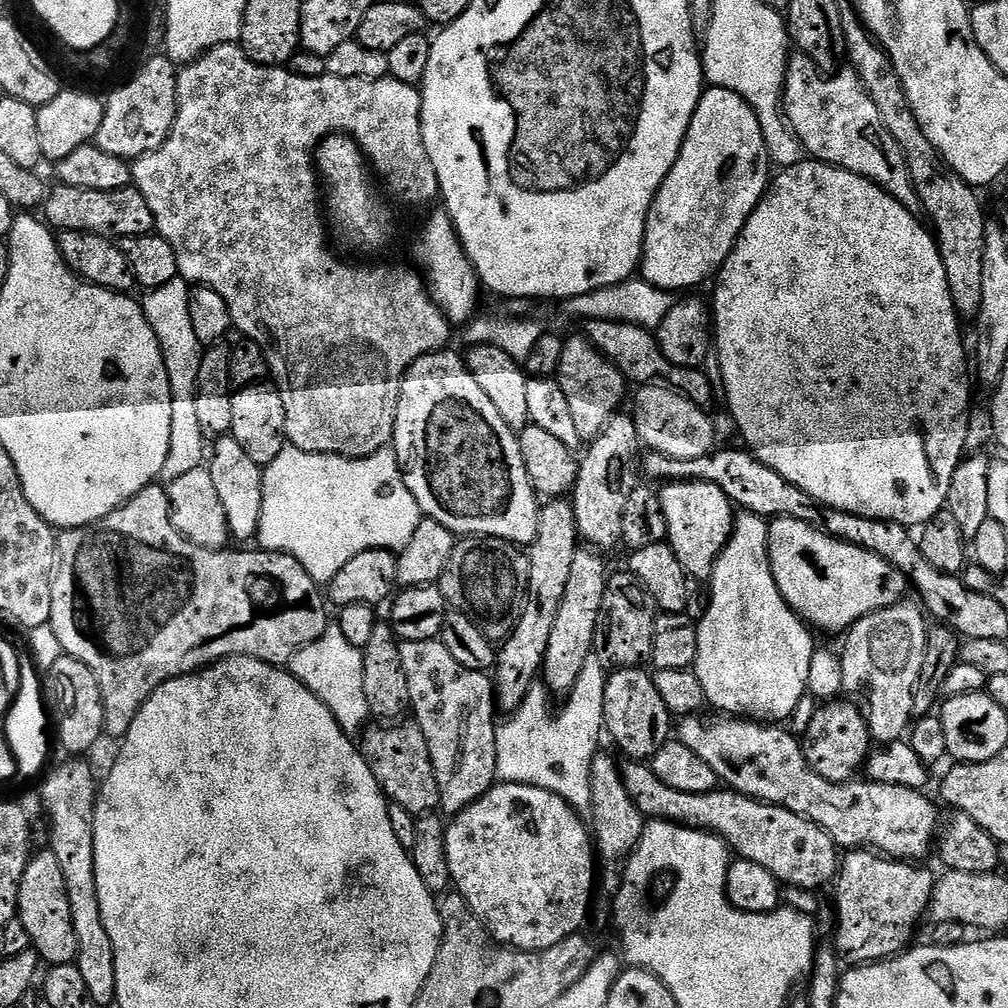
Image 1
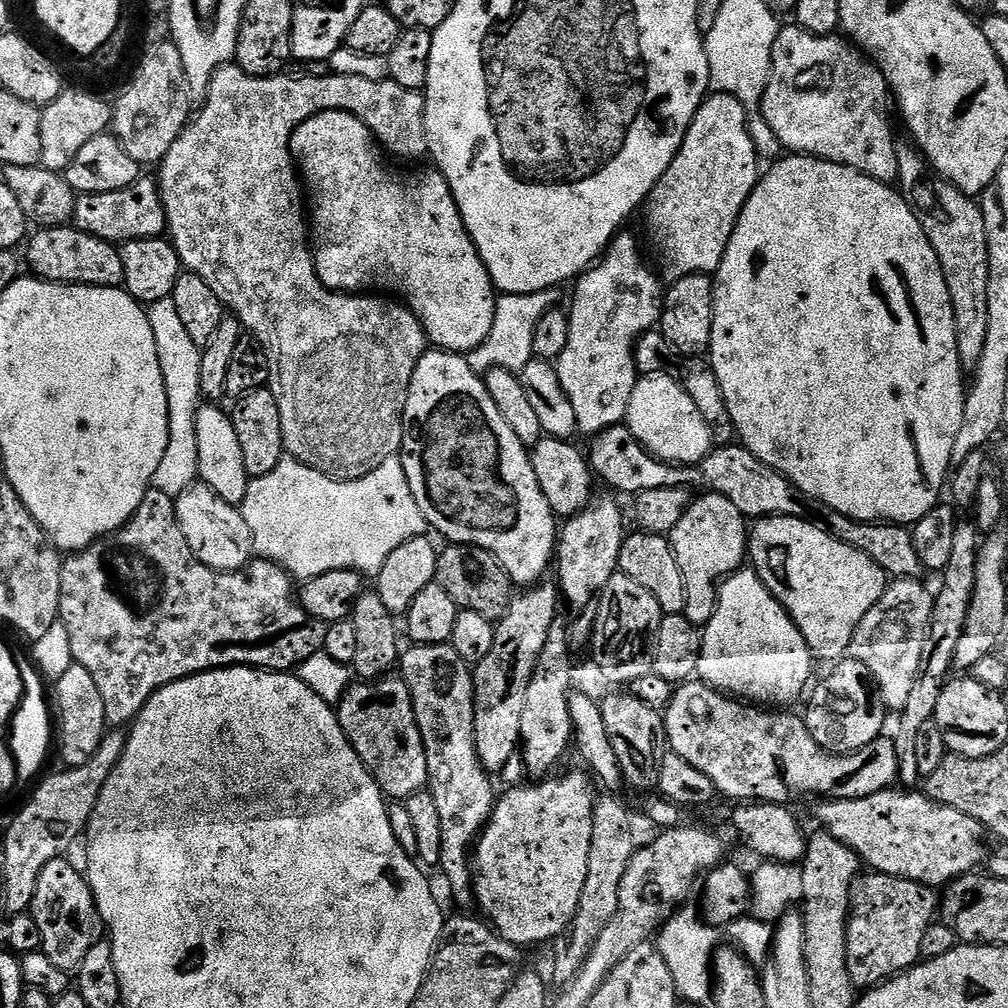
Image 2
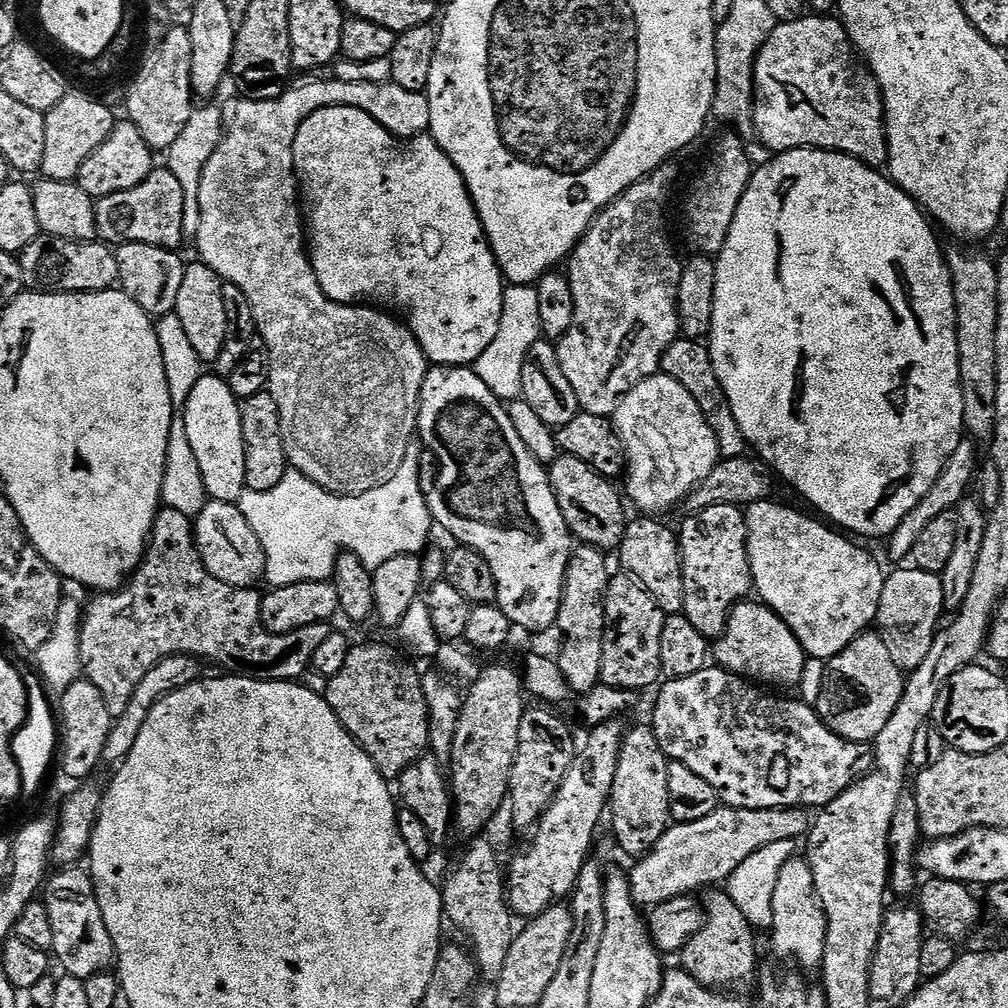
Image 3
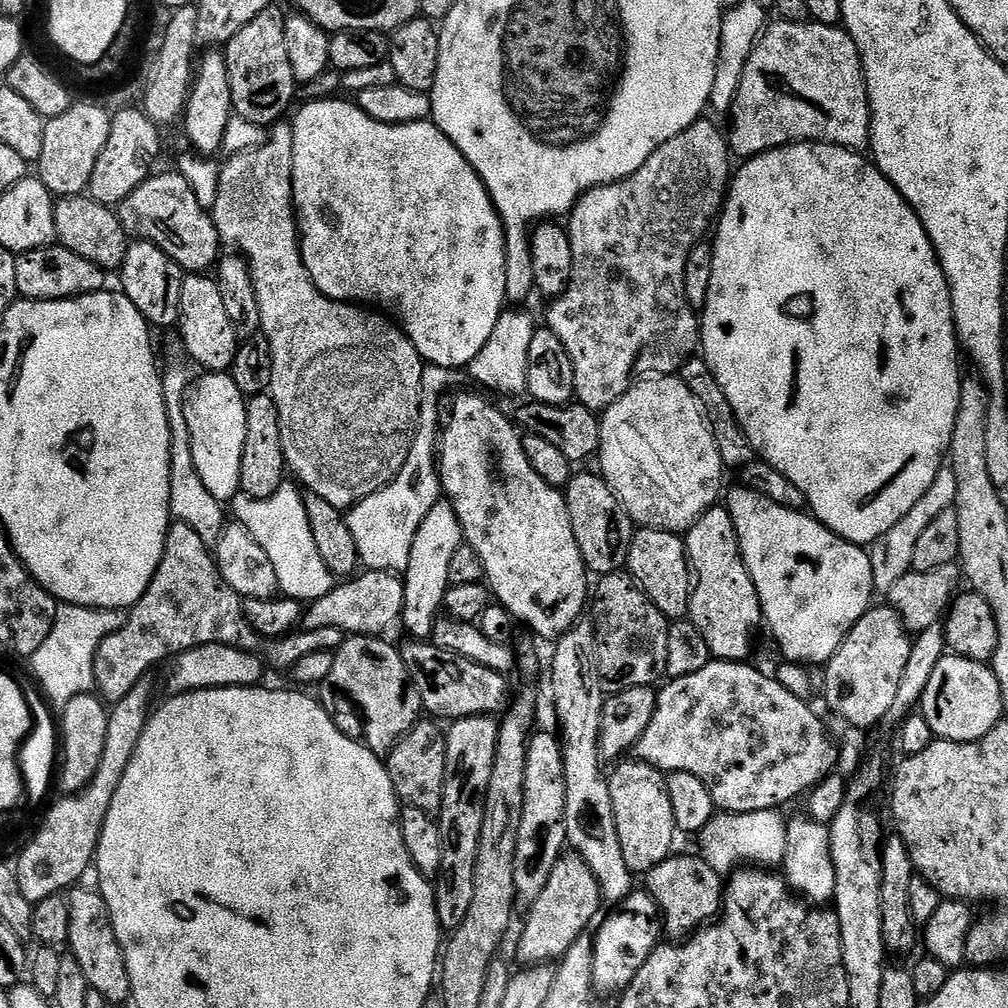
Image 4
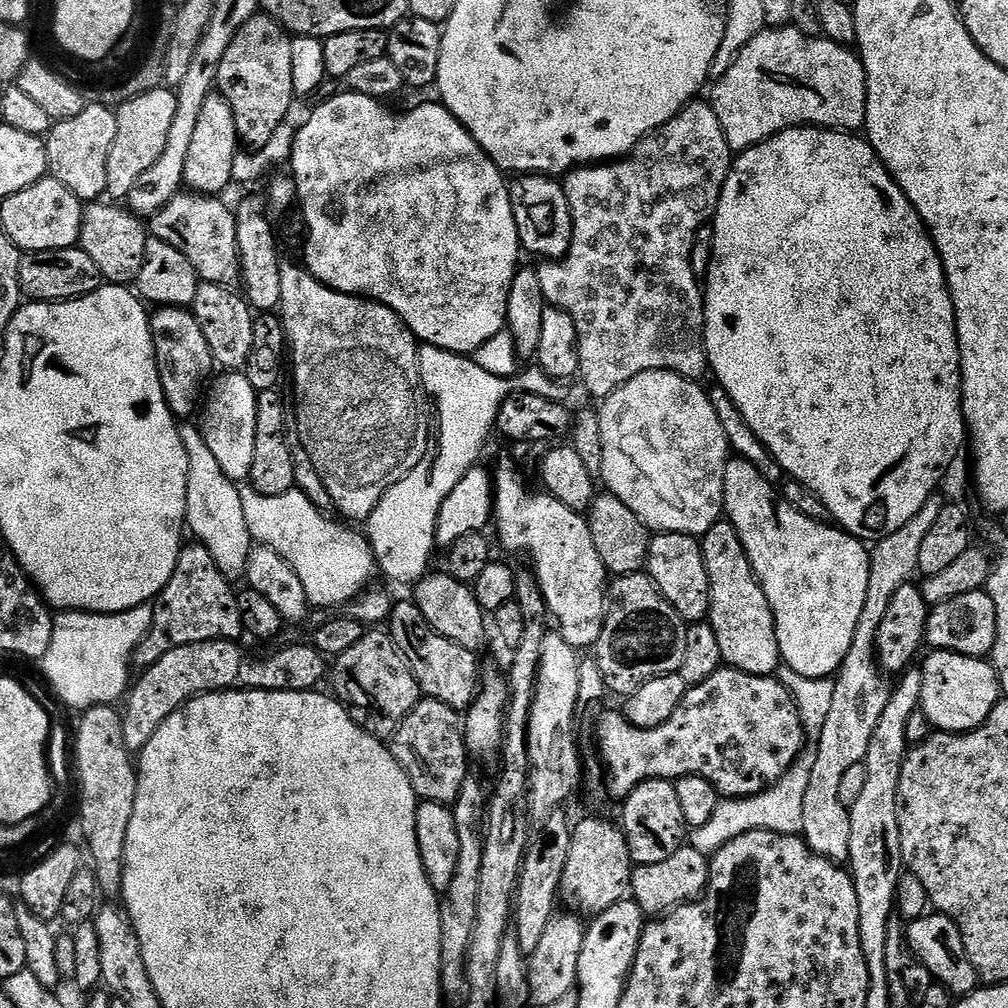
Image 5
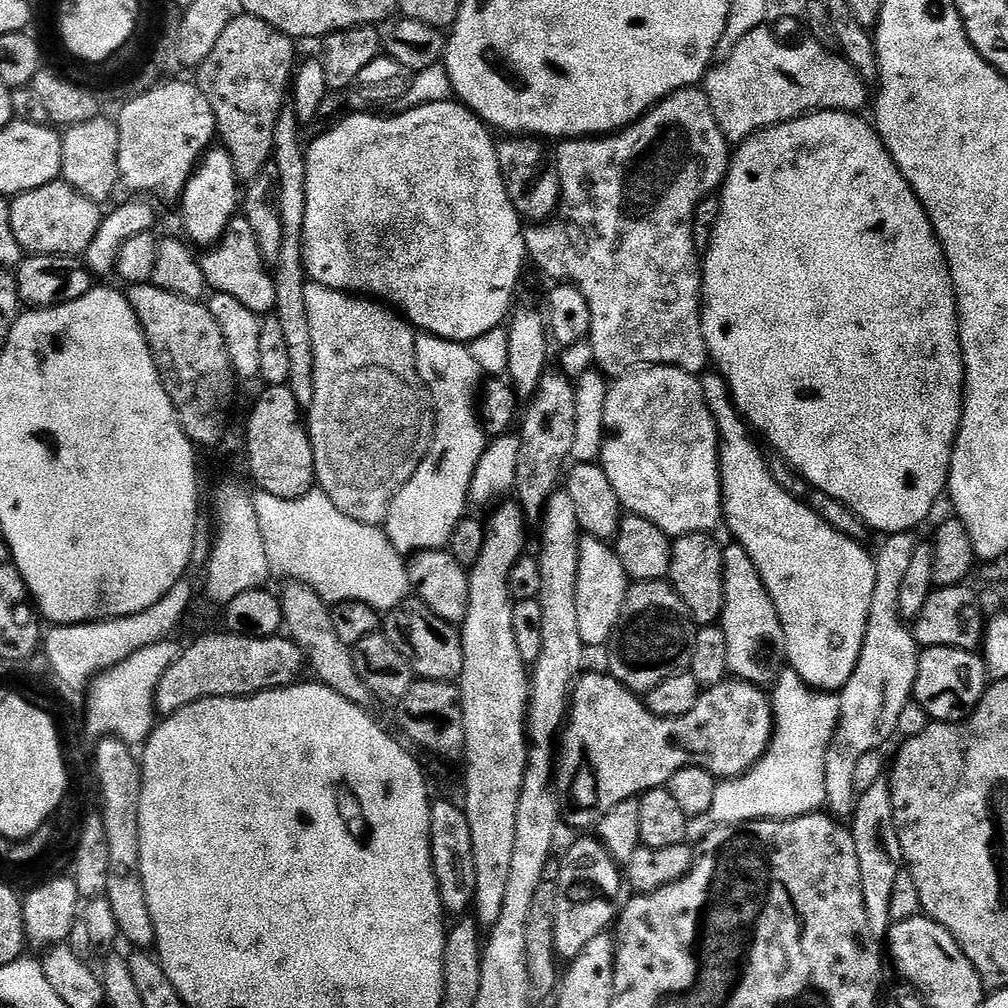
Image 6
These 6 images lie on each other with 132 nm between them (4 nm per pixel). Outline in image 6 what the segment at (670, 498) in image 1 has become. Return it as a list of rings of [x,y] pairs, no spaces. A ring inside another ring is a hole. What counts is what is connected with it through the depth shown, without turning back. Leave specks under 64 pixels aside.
[[[735,542],[725,543],[724,549],[724,612],[718,624],[726,634],[726,660],[729,673],[735,679],[745,680],[747,684],[771,686],[775,684],[780,673],[785,671],[788,659],[788,639],[784,637],[782,622],[750,554]]]

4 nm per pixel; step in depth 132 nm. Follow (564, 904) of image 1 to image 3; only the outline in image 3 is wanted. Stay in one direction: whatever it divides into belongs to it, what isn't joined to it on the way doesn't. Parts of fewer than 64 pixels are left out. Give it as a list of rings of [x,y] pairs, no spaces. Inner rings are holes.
[[[617,718],[602,722],[587,733],[552,805],[535,825],[532,841],[513,858],[512,865],[507,865],[506,899],[517,917],[540,916],[575,888],[582,866],[590,859],[588,851],[592,848],[596,827],[603,816],[605,819],[612,798],[614,770],[618,770],[618,754],[626,731],[622,721]]]

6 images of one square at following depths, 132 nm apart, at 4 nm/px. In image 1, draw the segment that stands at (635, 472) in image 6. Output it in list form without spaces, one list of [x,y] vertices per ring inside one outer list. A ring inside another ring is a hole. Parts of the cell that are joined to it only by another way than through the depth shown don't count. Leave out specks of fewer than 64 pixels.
[[[659,383],[646,384],[639,389],[636,396],[636,412],[634,419],[640,435],[640,443],[645,449],[661,452],[670,458],[702,458],[707,452],[713,451],[712,424],[708,421],[709,413],[699,408],[693,400],[688,400],[671,386],[661,386]]]

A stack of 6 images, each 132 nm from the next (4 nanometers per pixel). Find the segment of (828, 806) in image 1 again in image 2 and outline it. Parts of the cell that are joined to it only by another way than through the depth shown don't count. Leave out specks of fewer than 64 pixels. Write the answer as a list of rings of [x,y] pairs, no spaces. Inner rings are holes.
[[[889,790],[857,800],[825,799],[817,804],[820,805],[816,808],[816,816],[824,827],[821,829],[850,850],[854,850],[873,872],[890,874],[929,886],[947,886],[959,876],[975,873],[979,869],[976,867],[985,863],[984,825],[970,818],[970,814],[962,814],[945,804],[937,804],[927,794],[921,794],[919,791]]]

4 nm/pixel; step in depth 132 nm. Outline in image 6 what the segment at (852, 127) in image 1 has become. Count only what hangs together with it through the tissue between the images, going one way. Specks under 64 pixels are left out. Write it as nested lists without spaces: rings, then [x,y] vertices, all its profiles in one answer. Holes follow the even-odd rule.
[[[762,27],[746,34],[734,46],[730,58],[709,68],[702,81],[710,110],[714,110],[714,118],[729,142],[749,140],[763,128],[796,120],[809,112],[859,113],[867,100],[869,103],[869,85],[831,47],[807,42],[791,48],[788,44],[779,44],[775,34],[768,31]]]

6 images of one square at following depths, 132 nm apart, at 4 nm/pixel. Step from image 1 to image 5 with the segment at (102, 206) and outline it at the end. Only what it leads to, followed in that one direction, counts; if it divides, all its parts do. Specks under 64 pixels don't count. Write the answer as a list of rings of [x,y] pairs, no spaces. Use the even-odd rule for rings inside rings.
[[[191,190],[181,191],[180,195],[173,198],[165,208],[159,208],[152,215],[150,232],[155,239],[170,242],[170,246],[174,246],[174,250],[179,250],[190,261],[190,266],[194,266],[194,270],[200,275],[203,283],[232,286],[240,280],[238,226],[235,211],[231,207],[227,208],[222,201],[223,199],[220,198],[205,198]]]

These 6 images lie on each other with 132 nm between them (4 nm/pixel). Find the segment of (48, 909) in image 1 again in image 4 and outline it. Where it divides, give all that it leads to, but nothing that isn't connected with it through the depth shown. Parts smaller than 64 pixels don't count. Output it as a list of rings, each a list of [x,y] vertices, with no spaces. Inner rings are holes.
[[[76,886],[67,893],[66,899],[70,910],[70,934],[68,935],[67,947],[72,948],[76,955],[79,971],[88,979],[91,991],[102,994],[109,1005],[128,1004],[132,999],[132,983],[130,974],[126,970],[126,958],[124,948],[118,942],[116,931],[108,918],[108,907],[104,897],[99,891],[92,892],[85,886]]]

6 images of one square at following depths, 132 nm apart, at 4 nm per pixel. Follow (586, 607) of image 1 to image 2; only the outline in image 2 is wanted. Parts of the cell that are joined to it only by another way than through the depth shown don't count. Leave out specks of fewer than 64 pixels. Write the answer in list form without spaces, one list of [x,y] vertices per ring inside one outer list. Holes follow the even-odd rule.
[[[557,618],[546,634],[546,646],[538,654],[534,674],[530,674],[530,687],[526,689],[526,710],[522,712],[522,763],[525,773],[540,782],[557,771],[560,759],[573,747],[574,733],[570,718],[569,696],[574,691],[572,685],[572,655],[570,632],[563,619]]]

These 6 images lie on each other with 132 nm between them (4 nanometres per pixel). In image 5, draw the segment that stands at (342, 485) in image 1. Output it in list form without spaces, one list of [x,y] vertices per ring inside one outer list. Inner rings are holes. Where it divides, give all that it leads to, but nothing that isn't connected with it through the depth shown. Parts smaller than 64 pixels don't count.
[[[420,344],[418,354],[418,370],[424,383],[424,392],[428,395],[431,407],[434,409],[435,428],[434,435],[429,443],[428,452],[398,482],[398,486],[390,486],[378,502],[378,506],[372,511],[372,515],[366,521],[368,527],[368,540],[372,543],[372,548],[376,551],[376,556],[372,553],[372,548],[356,532],[351,532],[343,523],[335,524],[331,515],[322,513],[316,509],[314,502],[306,498],[306,494],[298,491],[290,491],[277,496],[263,496],[258,494],[250,486],[240,488],[242,498],[242,510],[246,514],[246,526],[250,526],[250,534],[256,544],[265,544],[274,549],[302,578],[302,586],[306,586],[306,598],[309,605],[320,608],[332,608],[335,604],[347,606],[365,591],[373,583],[372,575],[376,572],[376,560],[380,563],[380,568],[396,584],[408,584],[414,586],[427,576],[430,571],[428,563],[432,560],[432,551],[437,551],[436,527],[438,526],[438,514],[442,509],[442,502],[449,497],[451,490],[458,482],[462,481],[464,475],[471,468],[477,467],[480,451],[484,448],[484,443],[488,440],[488,435],[493,435],[498,410],[506,397],[511,396],[514,388],[508,384],[509,381],[502,376],[489,374],[487,370],[482,370],[478,362],[468,354],[442,350],[438,346]]]

